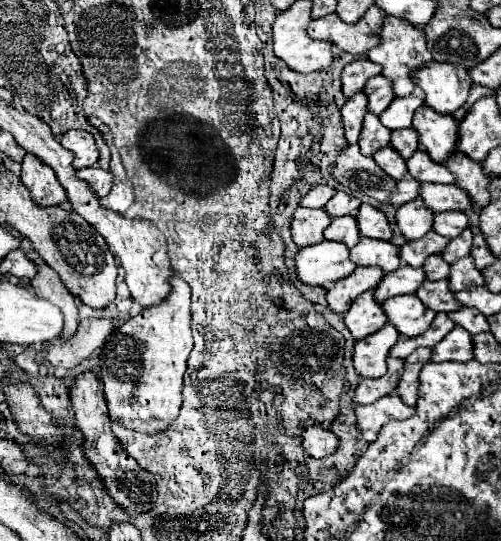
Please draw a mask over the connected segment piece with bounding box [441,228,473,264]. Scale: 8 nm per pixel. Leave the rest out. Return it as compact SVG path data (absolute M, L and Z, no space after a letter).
M467 228L467 230L463 230L457 238L453 238L453 240L449 242L449 246L445 248L445 252L441 252L441 256L443 256L449 264L453 264L455 260L459 260L459 258L463 258L463 256L469 256L471 246L473 246L473 232L471 232L471 228Z

